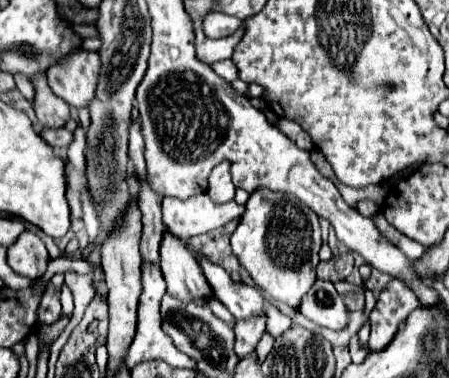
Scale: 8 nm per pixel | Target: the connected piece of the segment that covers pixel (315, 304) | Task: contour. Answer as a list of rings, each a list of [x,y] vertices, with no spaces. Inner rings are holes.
[[[317,279],[313,287],[303,295],[299,311],[319,327],[333,331],[345,329],[349,323],[349,309],[331,281]]]

